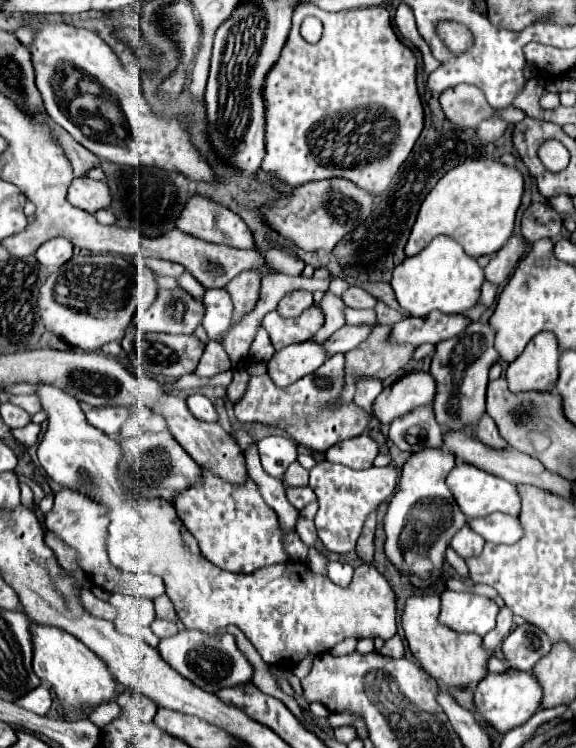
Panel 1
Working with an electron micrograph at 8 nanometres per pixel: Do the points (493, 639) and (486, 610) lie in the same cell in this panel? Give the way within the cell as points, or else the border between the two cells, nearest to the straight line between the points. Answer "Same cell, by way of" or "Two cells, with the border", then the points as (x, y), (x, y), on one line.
Two cells, with the border (482, 637), (485, 637), (496, 626), (496, 623), (498, 622), (497, 616), (499, 615), (500, 608)

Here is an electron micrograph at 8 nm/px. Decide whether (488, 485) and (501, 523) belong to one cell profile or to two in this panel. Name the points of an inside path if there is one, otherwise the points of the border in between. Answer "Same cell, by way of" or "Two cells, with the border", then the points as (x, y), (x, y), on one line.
Two cells, with the border (468, 519), (482, 518), (495, 512), (502, 512), (505, 514), (510, 514), (511, 516), (519, 515)

